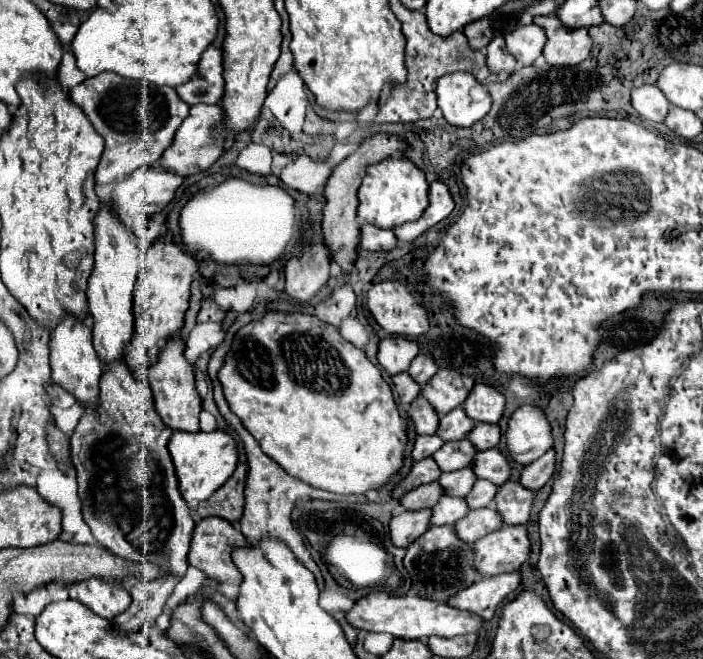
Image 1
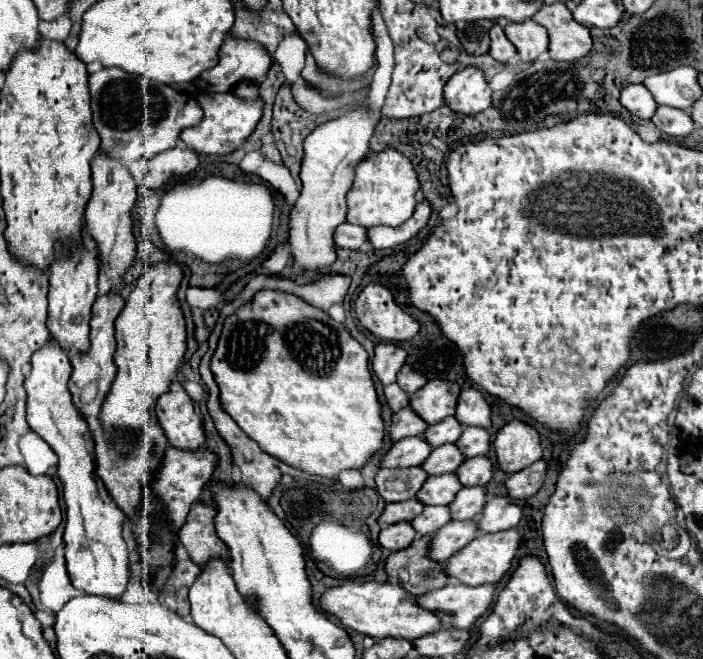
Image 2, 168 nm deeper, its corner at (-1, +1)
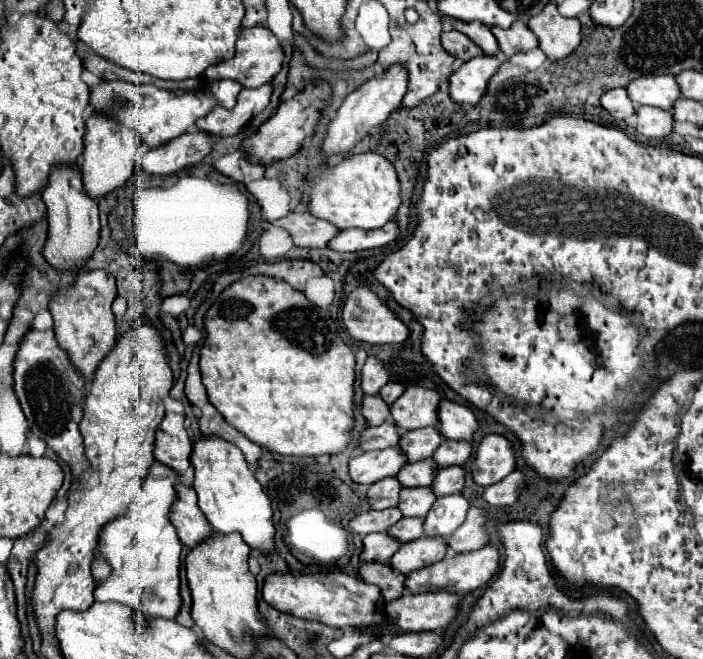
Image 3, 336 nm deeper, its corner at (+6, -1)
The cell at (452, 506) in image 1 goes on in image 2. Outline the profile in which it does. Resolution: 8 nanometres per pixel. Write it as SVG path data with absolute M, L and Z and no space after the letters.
M446 505L426 507L424 513L420 513L420 517L412 519L412 527L422 537L422 535L434 535L448 521L450 521L450 509Z

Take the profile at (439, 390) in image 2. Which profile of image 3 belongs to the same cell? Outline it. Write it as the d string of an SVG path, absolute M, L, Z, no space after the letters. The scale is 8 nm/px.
M411 385L405 389L405 395L391 405L391 417L397 427L411 431L417 427L437 427L437 407L441 395L435 389L421 385Z

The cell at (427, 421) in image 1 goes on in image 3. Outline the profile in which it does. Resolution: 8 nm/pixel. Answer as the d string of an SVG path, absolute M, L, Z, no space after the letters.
M385 421L383 425L365 429L361 435L361 441L359 441L363 451L395 447L397 443L399 443L399 427L393 421Z

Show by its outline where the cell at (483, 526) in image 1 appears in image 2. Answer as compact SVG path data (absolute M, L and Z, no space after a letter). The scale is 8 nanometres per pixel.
M450 521L440 529L440 533L434 533L430 539L428 551L432 561L444 561L452 557L456 551L460 551L464 545L468 545L478 535L474 521Z

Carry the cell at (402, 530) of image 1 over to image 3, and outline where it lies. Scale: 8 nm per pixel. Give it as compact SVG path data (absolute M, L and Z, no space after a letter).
M369 533L363 537L363 561L377 561L377 563L387 563L401 543L393 539L389 533Z

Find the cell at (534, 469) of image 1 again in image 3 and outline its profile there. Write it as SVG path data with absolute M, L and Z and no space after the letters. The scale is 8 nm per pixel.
M515 469L509 477L501 479L499 483L485 487L483 499L495 507L507 507L517 501L523 487L525 487L525 473Z

